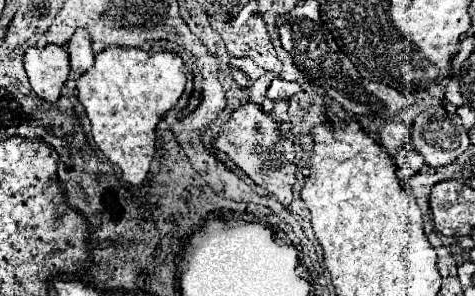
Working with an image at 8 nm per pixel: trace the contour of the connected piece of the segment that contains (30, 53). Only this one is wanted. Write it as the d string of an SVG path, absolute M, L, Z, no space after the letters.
M49 44L45 48L27 48L23 62L35 94L47 102L57 102L71 72L69 54L61 46Z

